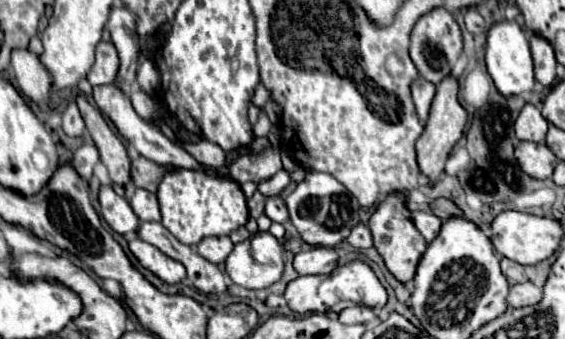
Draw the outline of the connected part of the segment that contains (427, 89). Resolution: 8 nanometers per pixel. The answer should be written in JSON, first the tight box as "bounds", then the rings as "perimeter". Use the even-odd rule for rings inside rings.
{"bounds":[412,76,436,122],"perimeter":[[[418,76],[412,82],[412,98],[414,98],[414,106],[418,112],[418,118],[424,122],[428,118],[430,112],[430,104],[436,96],[436,86],[430,84],[428,80],[422,80],[422,76]]]}

